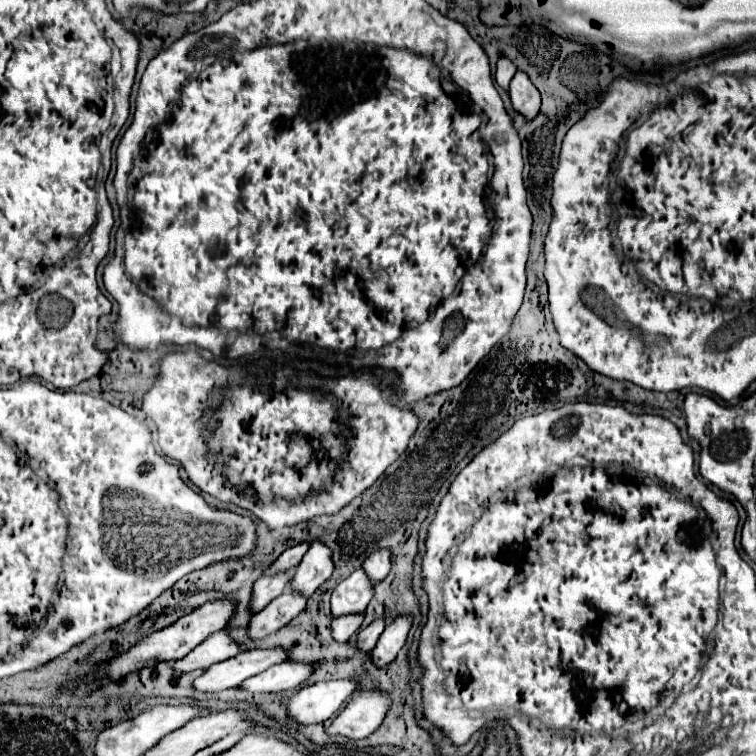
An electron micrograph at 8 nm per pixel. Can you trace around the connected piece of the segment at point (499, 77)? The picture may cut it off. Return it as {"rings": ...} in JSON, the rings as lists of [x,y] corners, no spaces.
{"rings":[[[502,57],[502,59],[498,61],[498,65],[496,65],[496,81],[498,81],[498,85],[500,85],[504,91],[508,91],[508,85],[510,85],[510,81],[512,81],[512,77],[514,77],[516,71],[518,71],[518,69],[516,69],[516,65],[514,65],[510,59]]]}

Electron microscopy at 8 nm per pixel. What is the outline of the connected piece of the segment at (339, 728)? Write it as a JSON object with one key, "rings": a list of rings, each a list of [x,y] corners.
{"rings":[[[374,689],[358,699],[354,699],[344,711],[338,713],[338,717],[332,721],[332,725],[326,729],[328,735],[342,735],[346,739],[366,739],[370,733],[374,733],[380,723],[384,721],[386,711],[390,709],[390,695]]]}

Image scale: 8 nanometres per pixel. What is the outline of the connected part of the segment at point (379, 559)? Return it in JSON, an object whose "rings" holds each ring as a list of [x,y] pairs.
{"rings":[[[380,549],[374,551],[366,561],[364,561],[364,571],[366,577],[372,581],[372,585],[378,585],[380,581],[386,579],[386,575],[390,573],[390,551],[388,549]]]}

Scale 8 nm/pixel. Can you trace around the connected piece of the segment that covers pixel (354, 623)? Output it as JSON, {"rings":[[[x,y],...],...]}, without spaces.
{"rings":[[[344,615],[332,621],[332,639],[336,639],[336,643],[346,643],[360,627],[364,615]]]}

